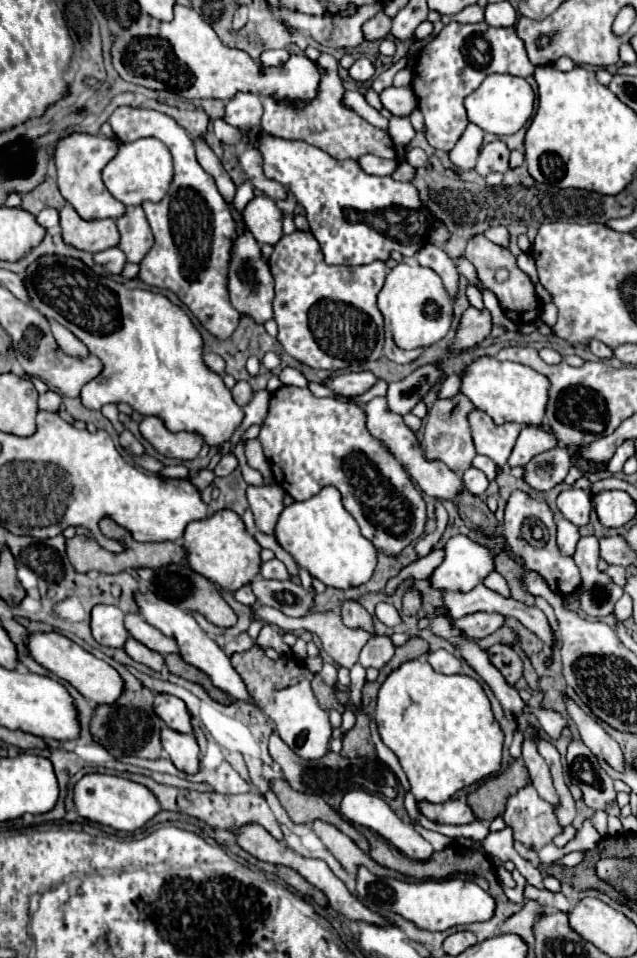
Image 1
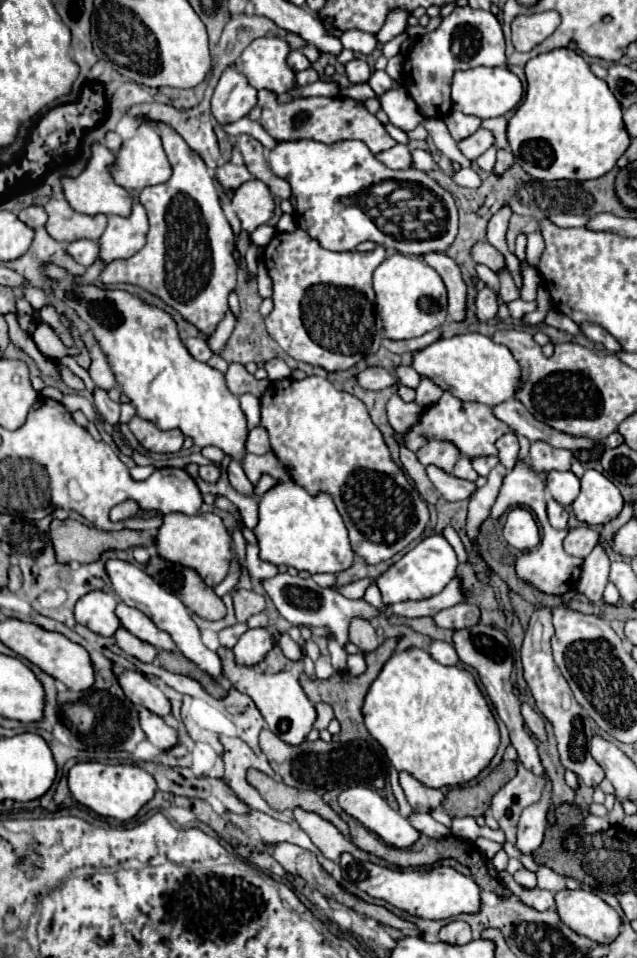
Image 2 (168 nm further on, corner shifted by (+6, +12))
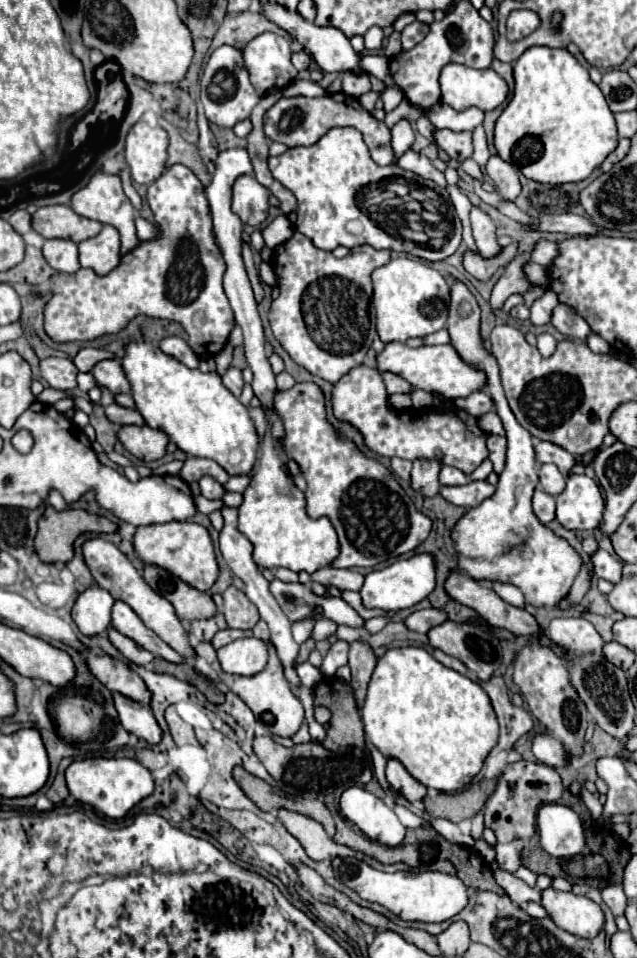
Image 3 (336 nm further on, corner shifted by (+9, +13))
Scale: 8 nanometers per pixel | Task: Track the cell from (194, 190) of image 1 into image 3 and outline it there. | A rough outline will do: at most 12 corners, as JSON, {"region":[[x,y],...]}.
{"region":[[201,181],[149,185],[159,239],[105,277],[53,275],[55,343],[137,315],[183,325],[199,359],[235,327]]}

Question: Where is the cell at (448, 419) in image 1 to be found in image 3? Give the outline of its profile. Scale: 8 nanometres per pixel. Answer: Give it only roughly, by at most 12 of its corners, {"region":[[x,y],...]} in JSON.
{"region":[[413,461],[411,487],[439,493],[439,461]]}

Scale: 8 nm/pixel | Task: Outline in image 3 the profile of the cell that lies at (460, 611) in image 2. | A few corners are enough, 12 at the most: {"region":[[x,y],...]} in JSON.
{"region":[[441,609],[413,611],[405,625],[411,631],[427,633],[441,625],[447,615]]}

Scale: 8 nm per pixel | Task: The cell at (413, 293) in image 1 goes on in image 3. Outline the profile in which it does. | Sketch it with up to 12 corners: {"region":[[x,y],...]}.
{"region":[[409,257],[373,271],[383,343],[445,327],[449,283]]}

